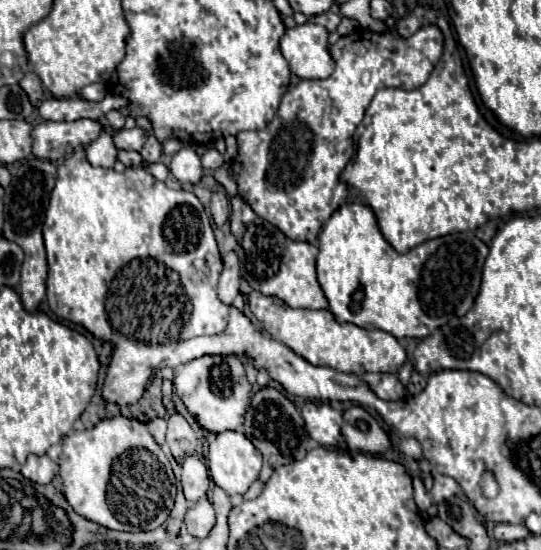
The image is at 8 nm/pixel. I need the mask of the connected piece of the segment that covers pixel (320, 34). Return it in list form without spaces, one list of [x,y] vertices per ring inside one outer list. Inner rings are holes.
[[[305,22],[289,28],[281,38],[281,54],[299,78],[327,78],[333,72],[333,60],[327,50],[327,30]]]

